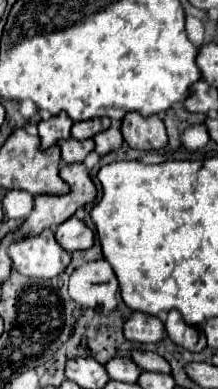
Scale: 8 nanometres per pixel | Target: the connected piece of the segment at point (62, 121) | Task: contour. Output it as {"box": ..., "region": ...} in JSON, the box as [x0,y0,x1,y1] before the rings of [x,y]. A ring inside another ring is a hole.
{"box":[38,114,72,150],"region":[[[58,114],[58,116],[52,116],[48,120],[42,120],[38,124],[42,150],[54,146],[58,140],[70,138],[70,126],[72,126],[72,120],[66,114]]]}

